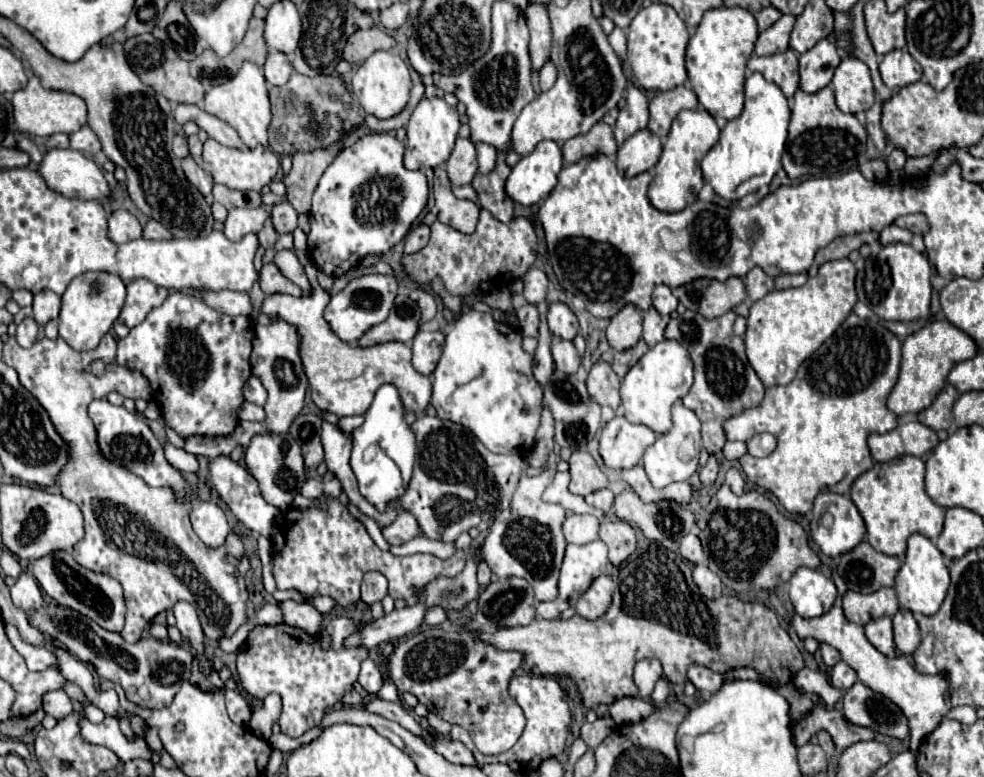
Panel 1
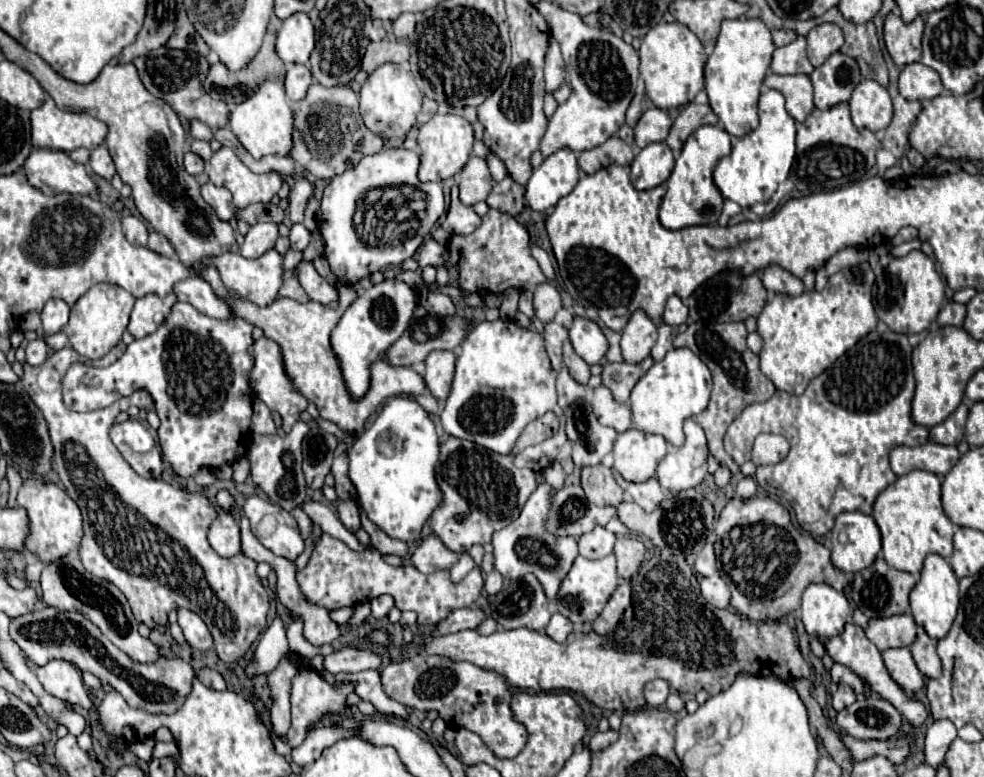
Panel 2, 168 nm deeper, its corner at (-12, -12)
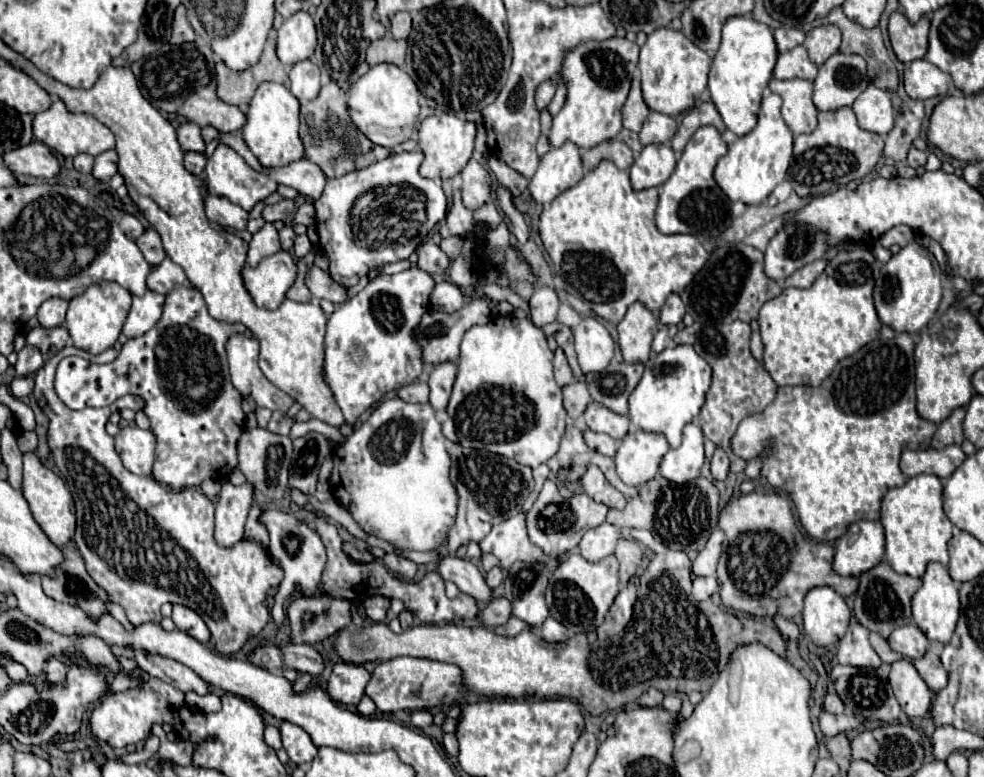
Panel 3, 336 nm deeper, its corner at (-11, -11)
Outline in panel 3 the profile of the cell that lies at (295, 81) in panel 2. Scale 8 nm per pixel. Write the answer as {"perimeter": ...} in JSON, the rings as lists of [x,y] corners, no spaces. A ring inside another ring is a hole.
{"perimeter":[[[303,60],[297,62],[289,70],[289,80],[291,80],[291,92],[301,100],[313,100],[319,94],[319,66],[313,60]]]}

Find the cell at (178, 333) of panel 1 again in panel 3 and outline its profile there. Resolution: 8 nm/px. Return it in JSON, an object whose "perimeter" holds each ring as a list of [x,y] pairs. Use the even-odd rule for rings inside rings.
{"perimeter":[[[175,286],[167,296],[165,296],[165,306],[163,306],[163,316],[161,320],[143,336],[139,338],[131,338],[123,344],[119,356],[109,362],[109,364],[89,364],[89,360],[83,360],[79,356],[67,356],[59,362],[57,366],[57,376],[55,376],[55,390],[59,394],[59,398],[73,410],[81,410],[81,408],[87,408],[87,406],[95,406],[95,408],[101,408],[101,406],[109,406],[113,404],[117,398],[125,396],[125,394],[135,394],[139,398],[143,398],[145,402],[145,416],[149,418],[149,424],[151,424],[151,432],[155,434],[157,438],[157,452],[155,452],[155,464],[153,464],[153,478],[163,484],[163,486],[169,486],[169,488],[195,488],[199,486],[203,480],[207,478],[213,478],[213,480],[223,480],[227,478],[235,468],[237,468],[237,440],[245,428],[245,414],[243,414],[243,408],[241,408],[241,394],[233,388],[231,384],[231,378],[229,378],[229,368],[227,368],[227,352],[225,352],[225,342],[227,338],[233,334],[233,332],[245,332],[247,328],[243,324],[227,324],[227,322],[219,322],[215,318],[209,316],[207,312],[207,304],[201,296],[201,292],[197,288],[187,288],[187,286]]]}

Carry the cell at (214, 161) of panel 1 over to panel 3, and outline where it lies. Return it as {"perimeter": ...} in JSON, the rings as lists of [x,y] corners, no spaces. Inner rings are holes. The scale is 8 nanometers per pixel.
{"perimeter":[[[219,144],[215,148],[215,152],[207,158],[207,190],[215,196],[225,196],[229,198],[233,204],[239,204],[243,210],[251,210],[257,202],[263,202],[269,194],[273,194],[277,190],[277,182],[273,182],[269,176],[255,172],[233,148]]]}

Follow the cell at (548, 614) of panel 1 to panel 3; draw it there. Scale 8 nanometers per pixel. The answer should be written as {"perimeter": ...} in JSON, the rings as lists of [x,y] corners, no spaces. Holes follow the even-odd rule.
{"perimeter":[[[547,618],[543,622],[543,626],[539,628],[539,636],[545,642],[565,642],[569,638],[569,630],[561,622],[557,622],[555,618]]]}

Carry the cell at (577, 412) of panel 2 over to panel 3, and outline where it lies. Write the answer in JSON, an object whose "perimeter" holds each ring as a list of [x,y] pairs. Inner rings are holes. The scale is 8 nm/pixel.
{"perimeter":[[[585,430],[585,442],[591,446],[591,450],[605,454],[605,456],[615,456],[615,452],[617,452],[617,442],[607,434],[597,434],[591,430]]]}

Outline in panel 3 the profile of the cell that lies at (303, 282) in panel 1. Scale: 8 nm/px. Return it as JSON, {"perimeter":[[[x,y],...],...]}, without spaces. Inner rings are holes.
{"perimeter":[[[313,266],[307,274],[307,288],[311,290],[311,294],[315,298],[325,298],[325,300],[331,300],[333,304],[343,304],[349,296],[347,296],[347,290],[337,284],[329,272]]]}

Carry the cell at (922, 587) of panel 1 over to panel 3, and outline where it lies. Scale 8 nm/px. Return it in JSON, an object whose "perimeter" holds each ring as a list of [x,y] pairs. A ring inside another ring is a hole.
{"perimeter":[[[931,562],[921,580],[923,580],[923,586],[913,596],[913,620],[931,642],[945,646],[945,644],[949,644],[949,640],[955,632],[957,618],[959,618],[959,590],[957,590],[957,584],[949,576],[947,568],[941,566],[939,562]]]}

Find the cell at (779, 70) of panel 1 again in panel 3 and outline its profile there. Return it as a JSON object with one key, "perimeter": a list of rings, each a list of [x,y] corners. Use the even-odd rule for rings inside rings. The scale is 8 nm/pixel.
{"perimeter":[[[777,80],[769,82],[773,94],[783,98],[781,114],[785,124],[791,128],[793,134],[809,134],[817,126],[817,108],[811,100],[813,96],[813,82],[809,80]]]}

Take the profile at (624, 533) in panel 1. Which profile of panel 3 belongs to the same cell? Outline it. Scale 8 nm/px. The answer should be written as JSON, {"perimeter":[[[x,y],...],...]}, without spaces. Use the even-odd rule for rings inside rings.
{"perimeter":[[[621,538],[617,542],[617,548],[615,548],[615,556],[621,564],[621,570],[619,570],[619,576],[621,576],[621,582],[627,584],[629,578],[637,572],[639,564],[641,564],[641,548],[635,540],[629,540],[629,538]]]}

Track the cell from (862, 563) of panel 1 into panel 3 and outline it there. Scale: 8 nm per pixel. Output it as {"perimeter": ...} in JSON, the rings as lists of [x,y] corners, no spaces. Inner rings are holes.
{"perimeter":[[[881,562],[875,568],[871,568],[869,572],[859,576],[859,590],[855,594],[853,614],[865,628],[881,634],[887,640],[891,630],[911,622],[911,618],[913,618],[911,616],[911,598],[919,590],[919,586],[921,586],[919,578],[897,574],[887,562]]]}

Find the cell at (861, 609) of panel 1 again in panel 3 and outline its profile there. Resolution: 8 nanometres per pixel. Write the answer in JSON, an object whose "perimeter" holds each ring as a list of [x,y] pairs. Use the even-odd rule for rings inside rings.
{"perimeter":[[[907,624],[893,630],[893,634],[889,636],[889,646],[891,650],[903,654],[909,660],[921,658],[931,648],[927,636],[915,624]]]}

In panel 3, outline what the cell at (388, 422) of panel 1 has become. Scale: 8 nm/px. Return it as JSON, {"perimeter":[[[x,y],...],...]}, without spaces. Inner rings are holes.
{"perimeter":[[[393,398],[381,402],[359,430],[335,446],[331,488],[337,502],[347,508],[367,534],[401,550],[427,552],[447,540],[447,530],[455,522],[457,494],[455,486],[451,486],[449,470],[451,458],[445,448],[445,436],[441,434],[441,424],[437,422],[431,404],[409,404],[401,398]]]}

